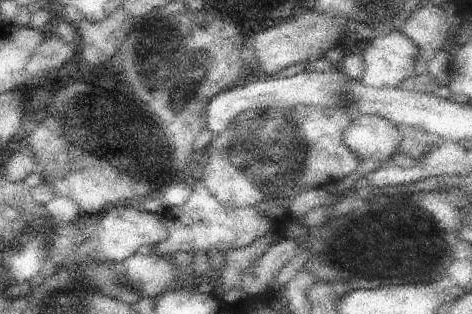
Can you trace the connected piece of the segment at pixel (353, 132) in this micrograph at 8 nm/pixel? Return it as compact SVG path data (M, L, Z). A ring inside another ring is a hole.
M359 114L345 132L344 142L361 162L357 171L343 182L343 188L349 188L389 163L399 151L401 136L398 127L384 117Z

